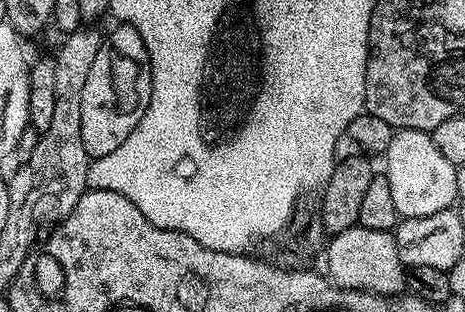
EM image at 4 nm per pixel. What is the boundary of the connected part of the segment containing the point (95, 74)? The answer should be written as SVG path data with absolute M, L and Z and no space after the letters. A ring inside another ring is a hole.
M118 23L113 27L110 34L103 36L102 46L88 74L88 83L84 83L82 134L84 151L92 159L112 155L112 151L132 135L152 99L152 71L144 39L140 39L130 25Z

